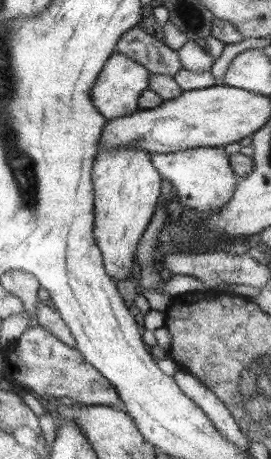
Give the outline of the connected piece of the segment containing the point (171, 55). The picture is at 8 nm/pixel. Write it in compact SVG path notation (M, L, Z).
M139 26L125 31L115 43L114 52L125 54L143 65L151 74L164 74L173 78L182 68L176 51L157 41Z

